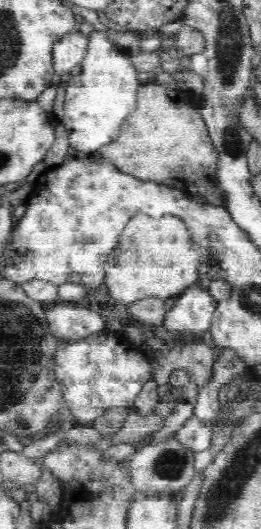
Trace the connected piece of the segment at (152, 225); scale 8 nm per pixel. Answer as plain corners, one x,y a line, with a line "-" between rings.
169,214
153,219
149,215
137,215
125,227
113,255
105,259
104,283
109,297
121,305
147,298
174,299
198,280
201,265
180,217

